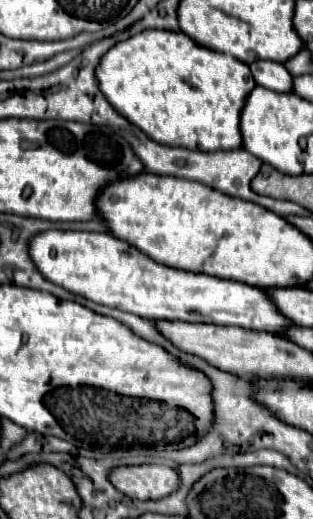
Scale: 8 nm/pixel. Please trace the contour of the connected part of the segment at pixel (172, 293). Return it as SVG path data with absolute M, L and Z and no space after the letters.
M44 231L32 239L32 259L52 283L92 299L94 303L116 307L148 319L234 325L252 331L284 335L294 323L278 311L264 289L248 287L240 281L220 279L204 273L172 269L156 263L130 243L110 233L88 231Z

